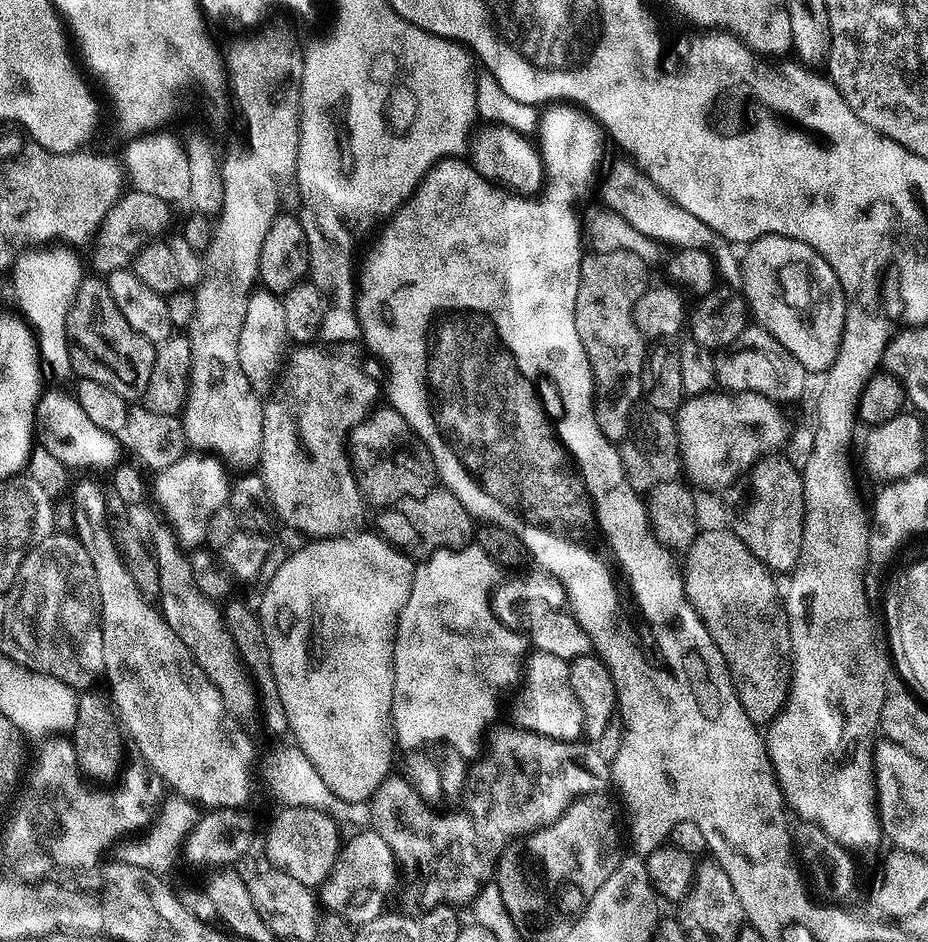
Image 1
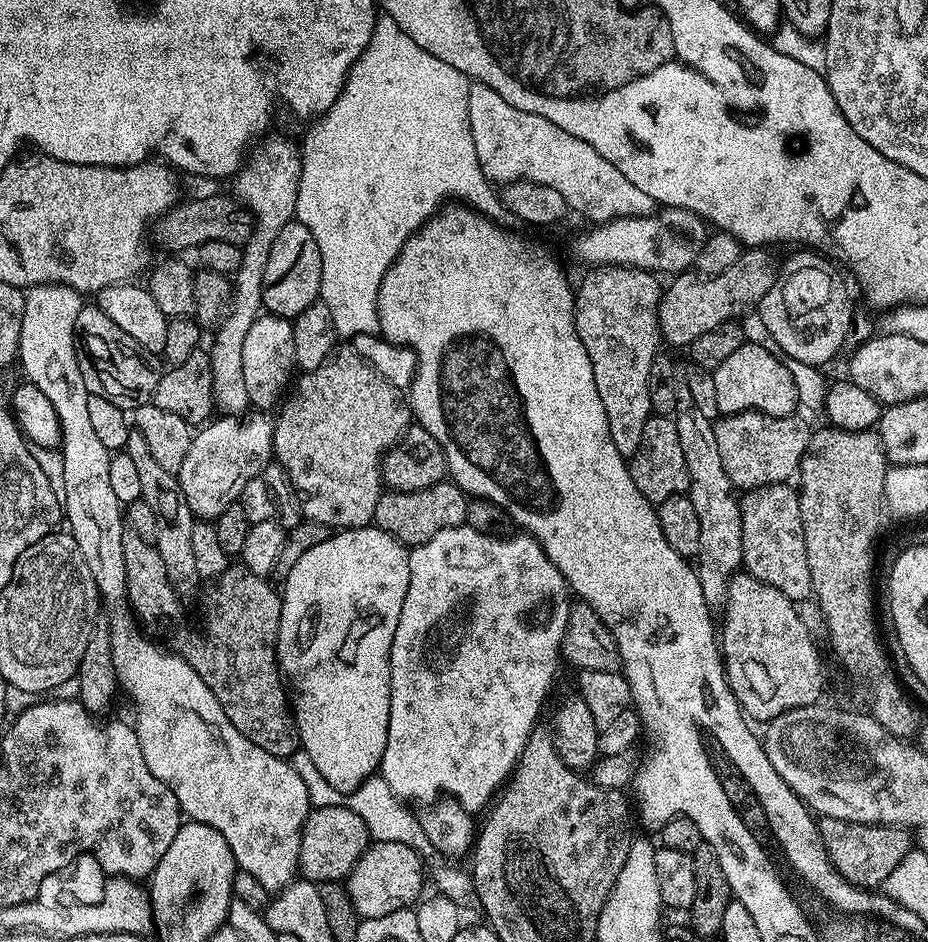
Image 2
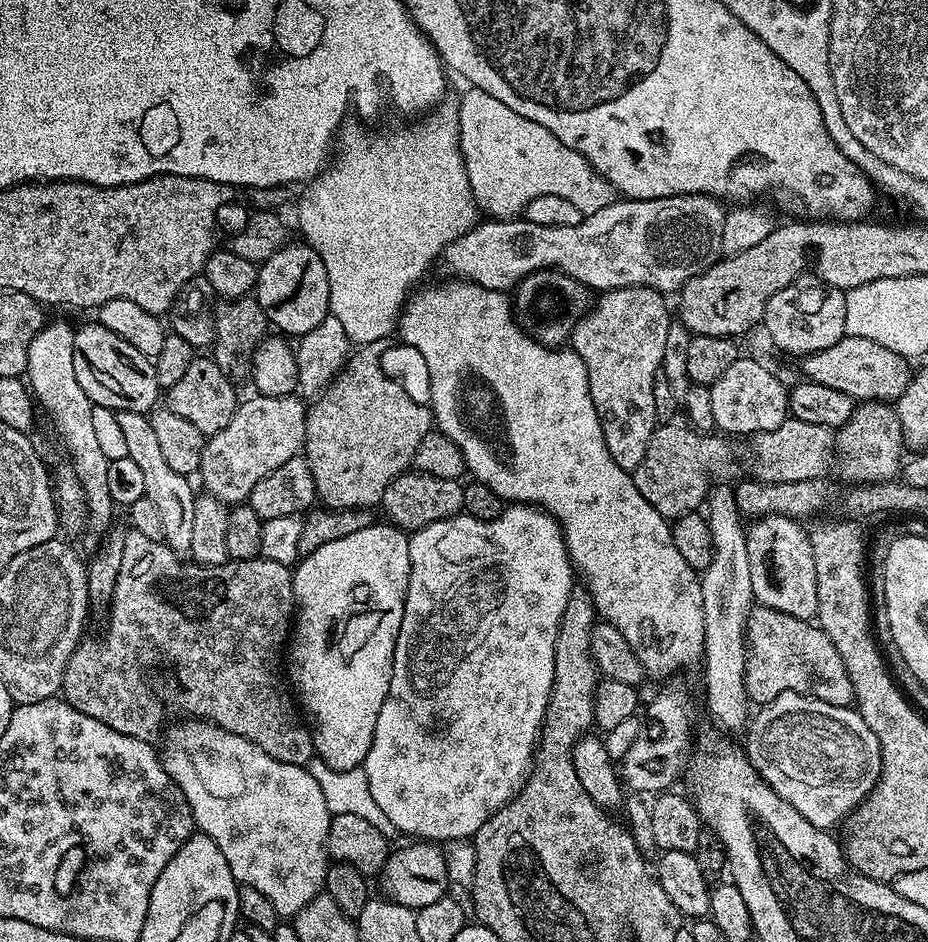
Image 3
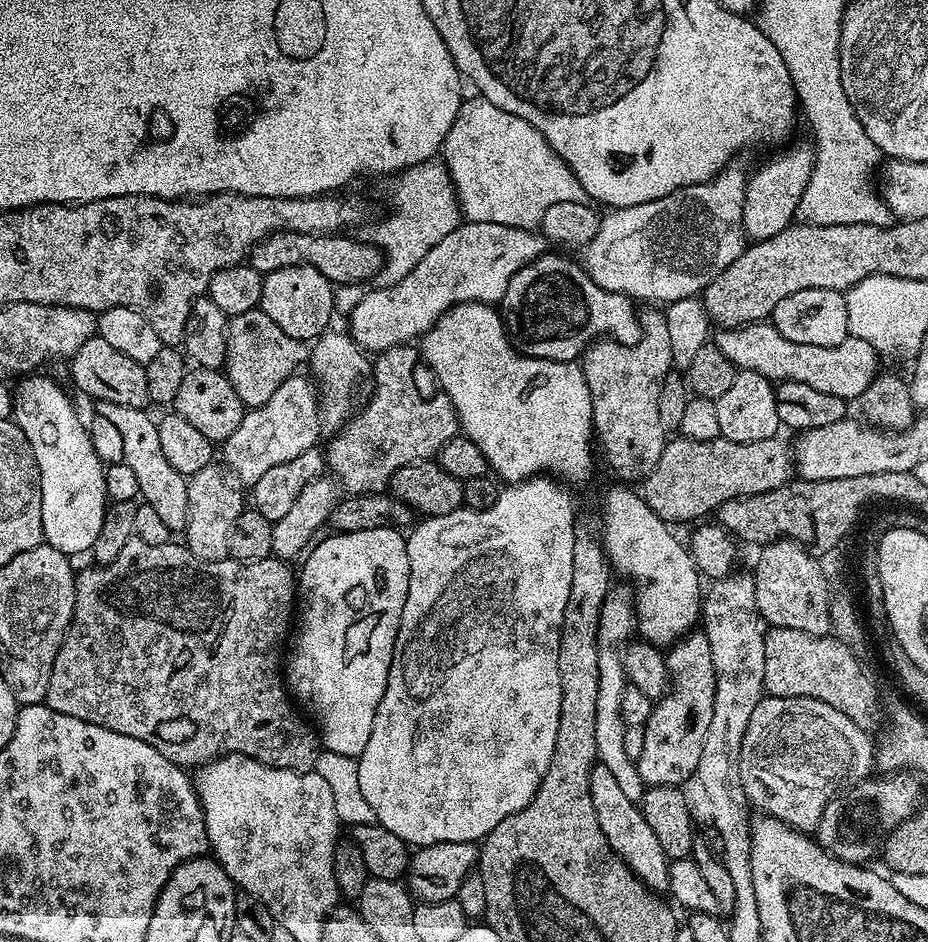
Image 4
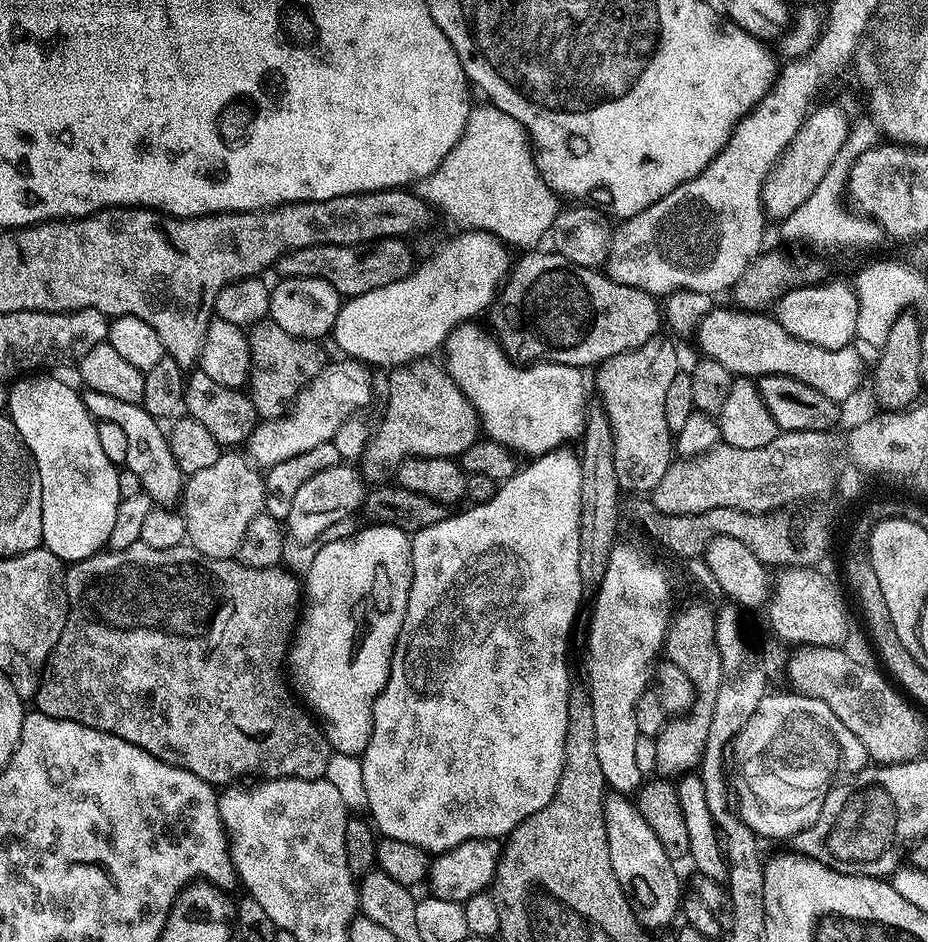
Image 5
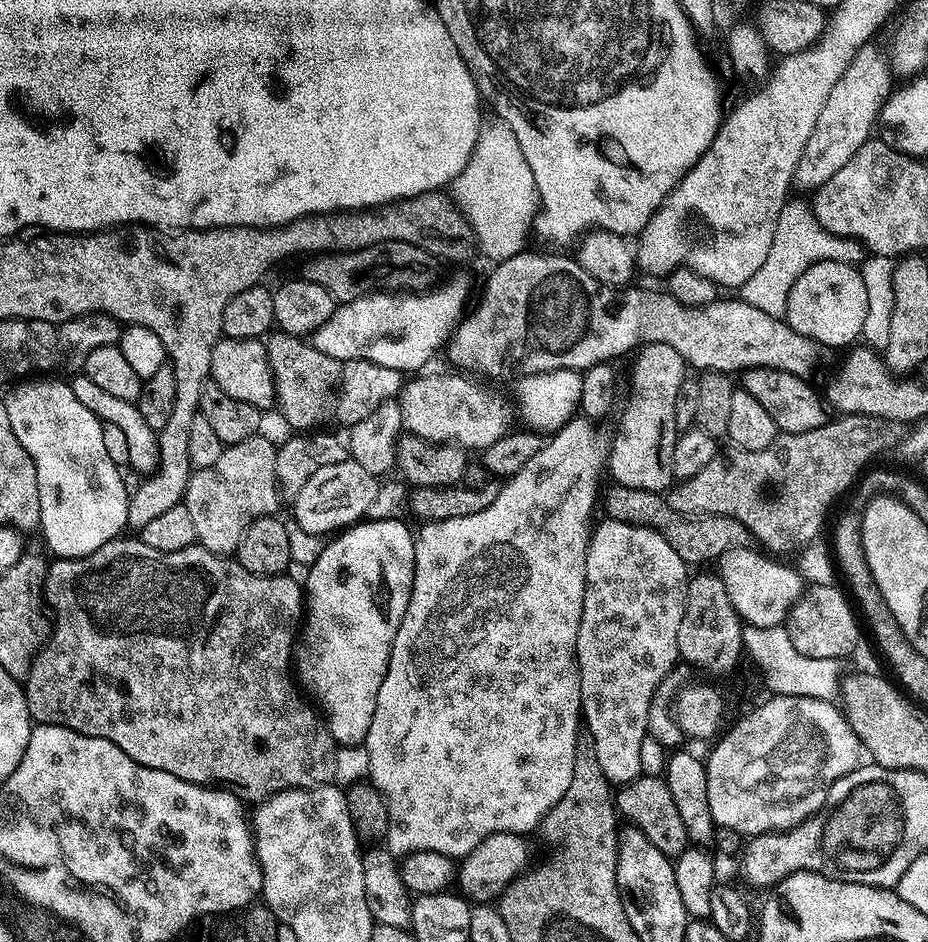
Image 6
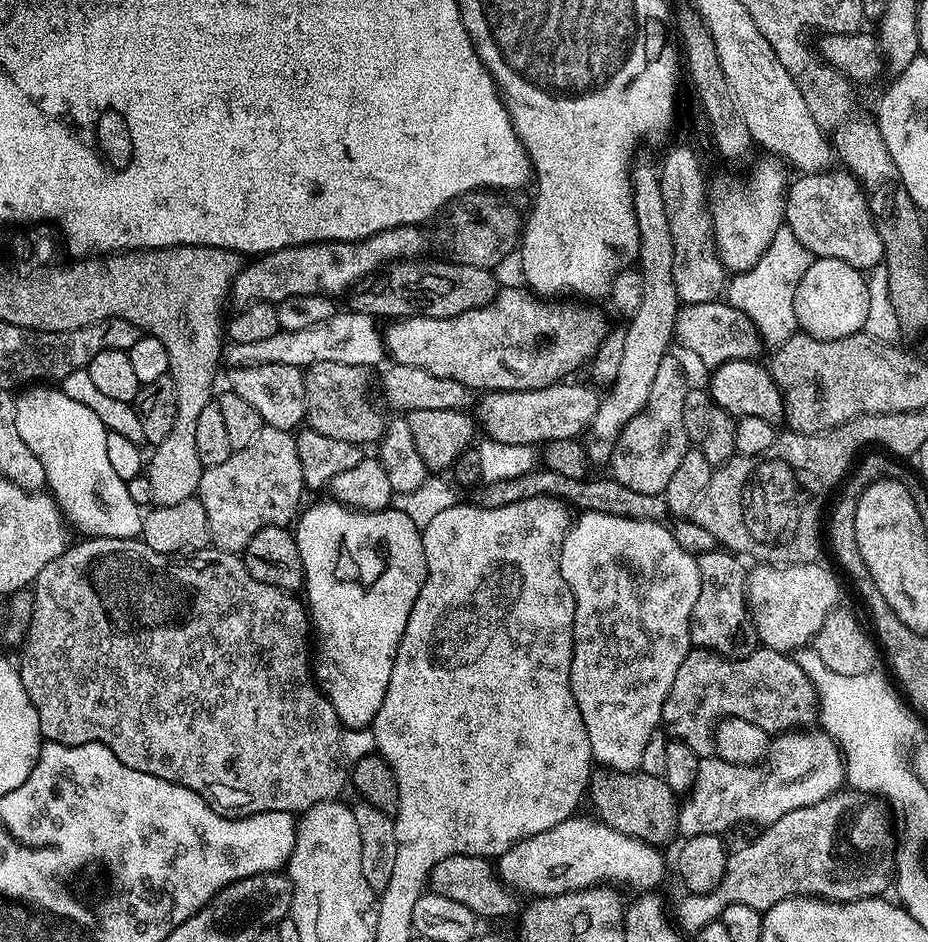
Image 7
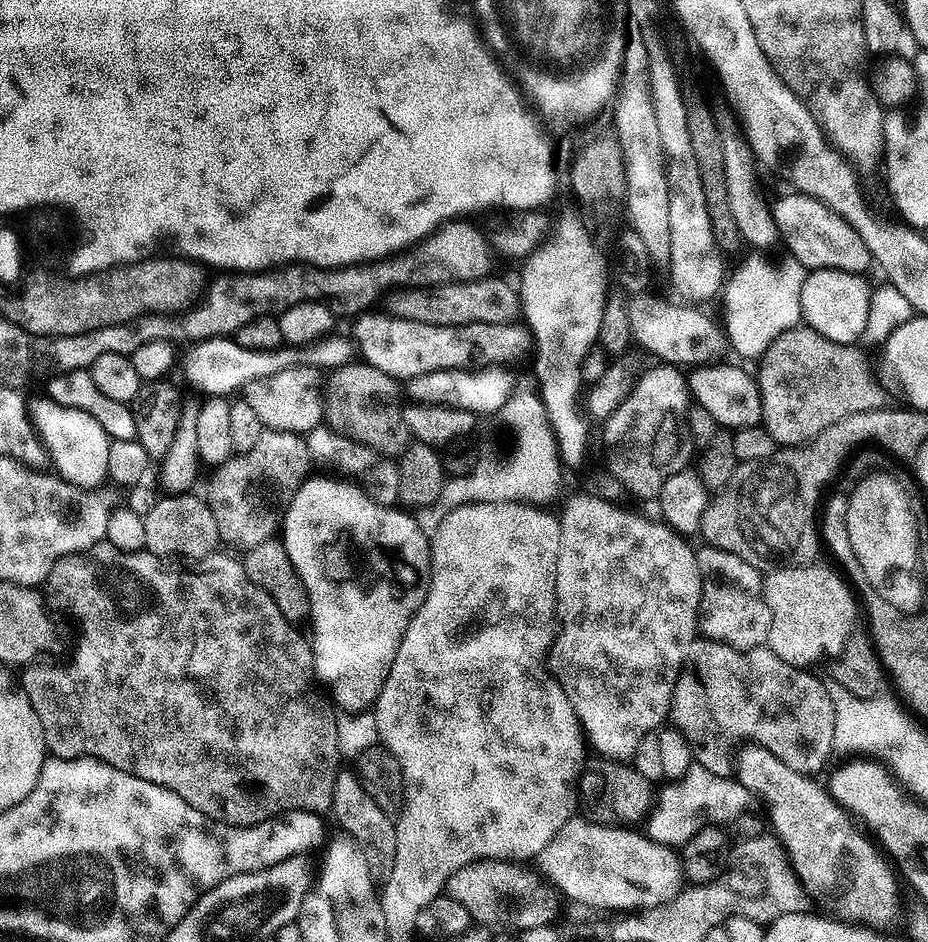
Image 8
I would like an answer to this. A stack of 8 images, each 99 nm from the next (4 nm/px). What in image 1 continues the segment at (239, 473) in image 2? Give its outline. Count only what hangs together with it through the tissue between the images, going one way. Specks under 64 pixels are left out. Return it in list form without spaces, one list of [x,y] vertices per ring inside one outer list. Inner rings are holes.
[[[189,450],[185,452],[174,466],[166,466],[166,470],[155,473],[154,496],[161,500],[168,511],[170,526],[185,546],[200,546],[206,538],[206,522],[214,510],[225,507],[230,491],[230,475],[224,469],[225,461],[216,454],[204,450]]]

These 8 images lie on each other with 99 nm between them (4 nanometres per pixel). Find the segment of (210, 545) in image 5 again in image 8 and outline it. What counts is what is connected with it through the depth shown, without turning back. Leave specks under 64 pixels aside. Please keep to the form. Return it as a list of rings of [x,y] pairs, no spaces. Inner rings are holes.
[[[266,430],[262,438],[250,450],[237,452],[211,473],[212,481],[208,484],[206,499],[214,514],[214,522],[218,522],[218,534],[225,545],[247,550],[258,546],[261,542],[273,539],[281,531],[284,514],[288,511],[294,494],[309,479],[310,461],[308,459],[308,442],[298,432],[273,432]]]

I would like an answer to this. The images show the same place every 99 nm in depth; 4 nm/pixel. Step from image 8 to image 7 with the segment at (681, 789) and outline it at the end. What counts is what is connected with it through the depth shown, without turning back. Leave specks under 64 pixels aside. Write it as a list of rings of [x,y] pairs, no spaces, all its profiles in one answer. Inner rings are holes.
[[[812,730],[781,731],[767,745],[768,773],[765,774],[764,781],[761,782],[760,789],[757,792],[752,792],[751,786],[744,784],[744,776],[740,773],[743,771],[737,765],[727,764],[719,758],[701,759],[692,791],[687,793],[685,799],[688,801],[685,804],[683,801],[680,808],[679,835],[687,838],[701,836],[702,834],[710,834],[711,836],[724,834],[727,828],[734,827],[739,820],[745,820],[748,824],[767,826],[778,822],[778,818],[782,818],[782,814],[790,814],[790,810],[798,810],[802,806],[817,804],[822,798],[841,791],[843,784],[840,783],[845,783],[846,780],[846,765],[840,751],[840,745],[823,730],[808,731]]]

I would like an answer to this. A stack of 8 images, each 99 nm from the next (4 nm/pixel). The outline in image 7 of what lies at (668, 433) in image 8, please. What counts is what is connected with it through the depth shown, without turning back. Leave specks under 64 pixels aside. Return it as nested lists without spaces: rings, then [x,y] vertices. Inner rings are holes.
[[[675,354],[662,358],[658,374],[654,374],[654,386],[650,386],[650,398],[646,414],[635,416],[620,432],[612,451],[610,475],[613,480],[638,490],[638,494],[661,495],[666,490],[666,482],[678,470],[678,462],[689,450],[690,441],[682,426],[682,401],[690,387],[684,381],[684,368]]]

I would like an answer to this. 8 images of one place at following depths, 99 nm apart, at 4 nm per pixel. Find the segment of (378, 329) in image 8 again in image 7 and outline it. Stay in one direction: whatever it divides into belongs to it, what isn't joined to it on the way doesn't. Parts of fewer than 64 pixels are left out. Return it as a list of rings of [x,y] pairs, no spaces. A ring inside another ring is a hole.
[[[501,287],[488,304],[450,318],[409,316],[397,319],[393,323],[396,325],[386,332],[386,348],[391,359],[398,364],[430,370],[430,374],[438,378],[450,378],[465,390],[530,391],[571,377],[568,375],[583,364],[585,367],[598,346],[602,346],[610,331],[610,323],[598,309],[588,304],[558,300],[562,298],[541,298],[535,291],[519,287]]]

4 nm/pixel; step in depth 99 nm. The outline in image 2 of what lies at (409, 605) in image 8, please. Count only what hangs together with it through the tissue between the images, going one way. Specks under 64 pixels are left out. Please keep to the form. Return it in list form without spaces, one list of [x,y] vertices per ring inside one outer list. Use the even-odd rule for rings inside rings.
[[[349,528],[330,534],[324,542],[306,551],[306,554],[294,564],[289,576],[282,581],[282,618],[278,626],[276,658],[282,665],[287,687],[292,691],[290,704],[294,709],[296,729],[300,732],[303,751],[308,751],[308,760],[316,767],[321,781],[334,786],[341,794],[353,792],[366,777],[373,775],[379,769],[382,754],[386,750],[386,734],[390,722],[390,646],[394,642],[394,630],[398,630],[398,618],[402,618],[402,602],[406,602],[406,590],[410,586],[408,554],[409,549],[405,545],[381,528]]]

